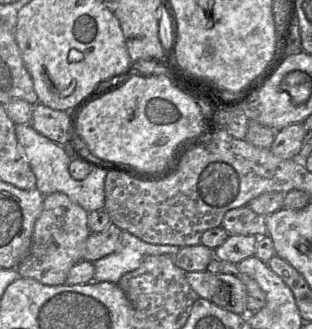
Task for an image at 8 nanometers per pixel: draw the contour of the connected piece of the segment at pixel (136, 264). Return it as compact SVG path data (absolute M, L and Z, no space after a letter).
M128 231L120 235L120 249L94 262L95 273L92 282L118 284L120 278L140 267L150 256L171 255L174 257L181 247L147 243Z

